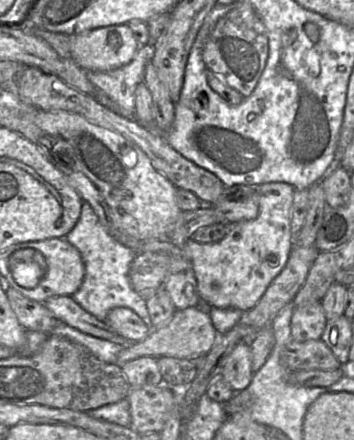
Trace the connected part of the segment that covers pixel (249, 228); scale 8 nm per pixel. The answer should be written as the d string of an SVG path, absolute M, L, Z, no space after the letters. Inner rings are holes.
M285 182L249 186L254 187L258 196L259 213L255 219L228 224L228 233L218 242L204 244L189 238L184 244L183 252L192 263L200 300L208 307L237 308L243 312L253 309L285 267L294 245L294 236L291 232L291 211L295 191L293 186Z

